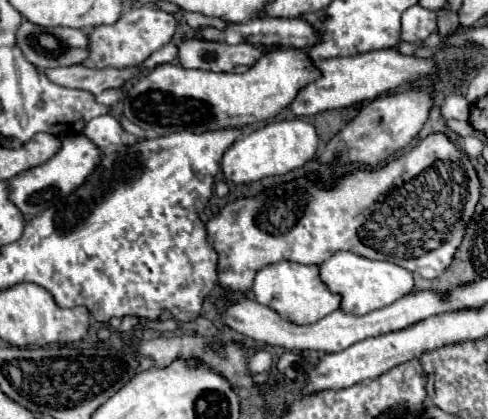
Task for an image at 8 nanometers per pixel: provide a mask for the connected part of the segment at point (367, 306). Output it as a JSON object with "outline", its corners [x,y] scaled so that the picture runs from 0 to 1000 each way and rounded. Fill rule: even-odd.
{"outline":[[[689,601],[676,621],[660,625],[656,668],[668,678],[668,687],[676,687],[676,697],[701,706],[697,740],[717,745],[725,754],[742,754],[762,740],[787,735],[791,726],[803,726],[807,716],[824,711],[848,687],[848,663],[828,640],[787,621],[758,621],[725,601]]]}

